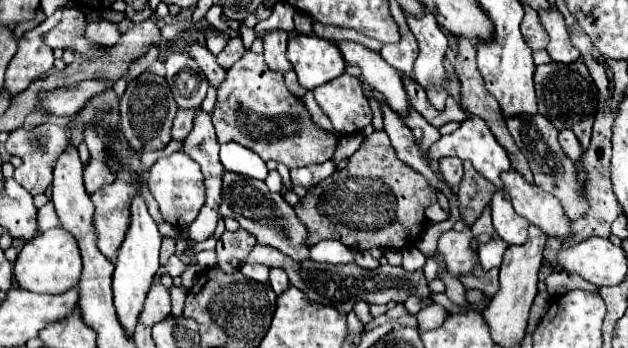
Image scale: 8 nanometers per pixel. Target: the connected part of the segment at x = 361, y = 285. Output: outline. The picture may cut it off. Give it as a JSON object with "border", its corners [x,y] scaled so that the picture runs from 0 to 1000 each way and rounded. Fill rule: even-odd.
{"border":[[[408,704],[398,721],[398,733],[389,744],[389,759],[455,767],[452,779],[462,796],[462,819],[484,836],[497,865],[513,871],[513,876],[525,876],[545,899],[557,899],[567,865],[618,876],[618,871],[643,871],[653,848],[675,859],[688,842],[672,779],[650,784],[646,773],[624,767],[624,761],[605,761],[599,773],[580,773],[580,767],[570,767],[567,756],[557,756],[557,761],[525,761],[525,756],[503,756],[503,750],[471,756],[471,750],[459,744],[459,733],[452,733],[433,710],[420,710],[420,704]]]}

